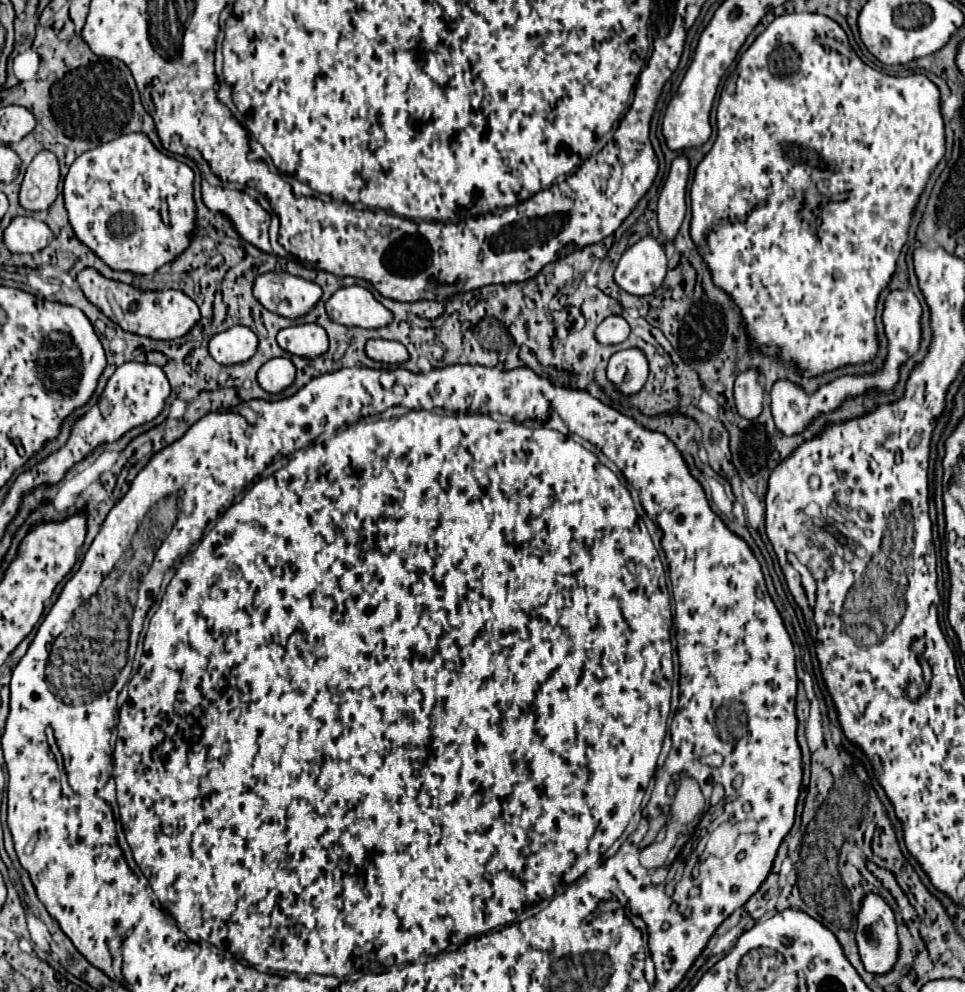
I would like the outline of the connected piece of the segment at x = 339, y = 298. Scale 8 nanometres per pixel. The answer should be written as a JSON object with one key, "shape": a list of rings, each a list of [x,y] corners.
{"shape":[[[340,287],[328,301],[326,313],[334,323],[348,327],[384,327],[392,321],[392,313],[374,299],[374,295],[360,287]]]}

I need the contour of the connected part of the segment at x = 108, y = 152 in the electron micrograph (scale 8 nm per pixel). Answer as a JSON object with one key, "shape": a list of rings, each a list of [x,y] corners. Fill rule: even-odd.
{"shape":[[[128,133],[128,135],[122,135],[122,137],[118,137],[118,139],[110,141],[110,143],[104,143],[104,145],[100,145],[100,147],[96,147],[96,149],[90,149],[90,151],[82,153],[82,155],[72,163],[72,167],[70,167],[70,171],[68,171],[66,179],[64,179],[64,201],[66,201],[66,211],[68,211],[68,217],[70,217],[70,223],[72,223],[72,229],[74,229],[76,237],[78,237],[86,247],[90,247],[108,267],[112,267],[112,269],[116,269],[116,271],[132,271],[132,273],[148,275],[148,273],[154,273],[154,271],[156,271],[158,267],[162,267],[164,263],[174,261],[174,259],[188,247],[188,243],[190,243],[190,235],[192,235],[194,219],[196,219],[196,213],[194,213],[194,199],[192,199],[192,181],[194,181],[194,171],[192,171],[188,165],[184,165],[184,163],[180,163],[180,161],[176,161],[176,159],[172,159],[172,157],[160,153],[160,151],[150,143],[150,139],[148,139],[144,133]],[[162,203],[166,203],[166,207],[168,207],[168,217],[170,217],[168,223],[164,223],[162,213],[160,213],[160,205],[162,205]]]}

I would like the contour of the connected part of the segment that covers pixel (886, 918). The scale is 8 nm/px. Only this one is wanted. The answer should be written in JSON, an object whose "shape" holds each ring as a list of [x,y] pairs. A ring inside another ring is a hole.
{"shape":[[[870,893],[862,901],[856,941],[860,959],[868,973],[886,975],[886,971],[894,967],[894,959],[898,959],[896,919],[882,897]]]}

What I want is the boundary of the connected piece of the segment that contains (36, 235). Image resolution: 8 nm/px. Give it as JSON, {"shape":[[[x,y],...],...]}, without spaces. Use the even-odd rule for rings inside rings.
{"shape":[[[14,217],[4,229],[4,245],[10,253],[36,253],[50,243],[50,227],[34,217]]]}

